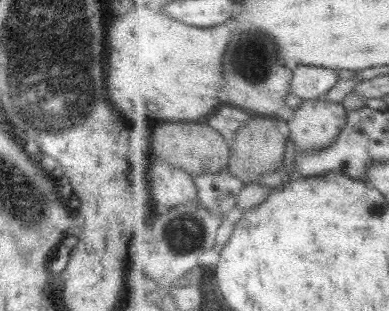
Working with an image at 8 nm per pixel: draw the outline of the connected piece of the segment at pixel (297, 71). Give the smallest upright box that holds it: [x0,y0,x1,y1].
[292,65,341,100]

